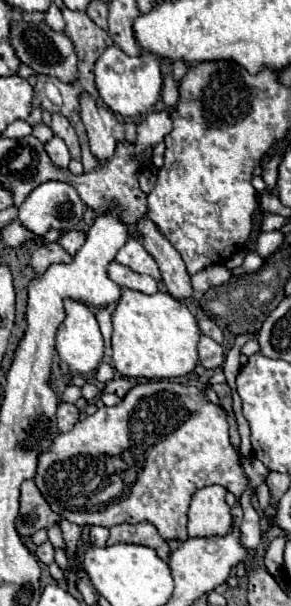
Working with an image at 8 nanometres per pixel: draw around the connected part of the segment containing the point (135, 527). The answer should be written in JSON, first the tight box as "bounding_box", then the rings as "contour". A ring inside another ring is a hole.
{"bounding_box":[107,522,169,560],"contour":[[[141,522],[141,524],[117,524],[111,528],[111,536],[107,540],[107,546],[113,544],[141,544],[141,546],[149,546],[157,552],[159,558],[167,560],[169,558],[169,546],[167,542],[159,536],[157,528],[153,524]]]}

